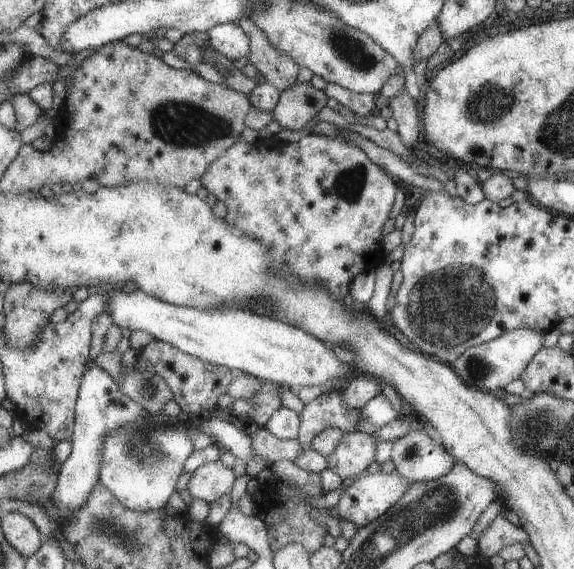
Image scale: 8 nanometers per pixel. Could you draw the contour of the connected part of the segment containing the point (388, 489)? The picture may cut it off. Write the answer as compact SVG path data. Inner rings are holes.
M377 471L357 477L340 494L333 514L356 524L357 528L375 520L400 500L410 482L403 482L393 471Z

